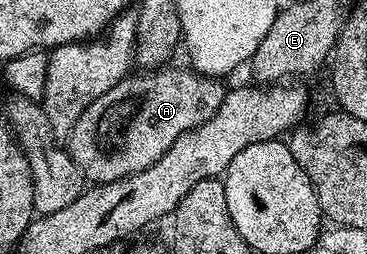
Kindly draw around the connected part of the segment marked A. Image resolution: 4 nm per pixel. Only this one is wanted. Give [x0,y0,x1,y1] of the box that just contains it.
[68,67,228,183]

